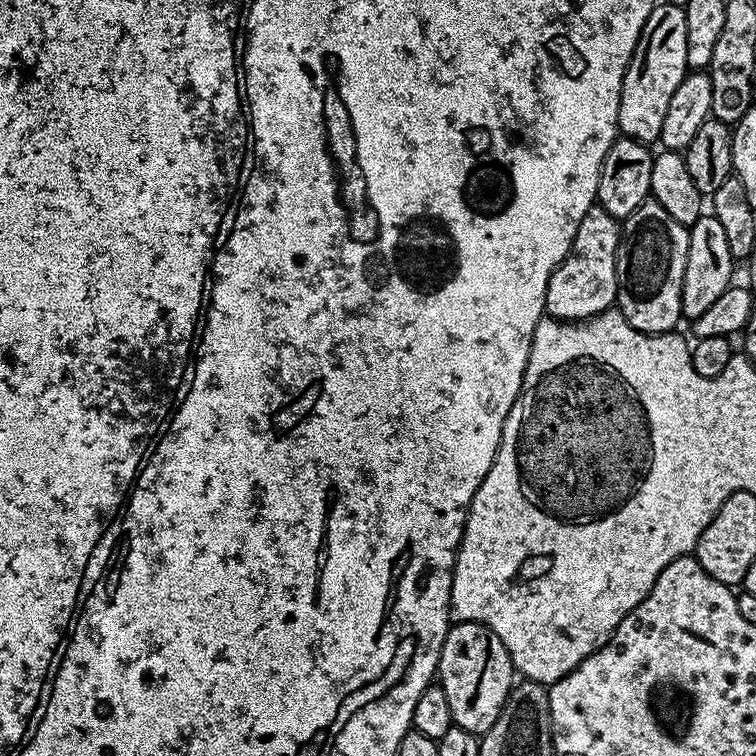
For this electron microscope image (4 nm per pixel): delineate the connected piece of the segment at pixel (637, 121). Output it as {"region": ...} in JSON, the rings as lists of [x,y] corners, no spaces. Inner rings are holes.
{"region":[[[657,3],[640,31],[636,49],[624,75],[618,110],[619,131],[627,139],[641,140],[643,144],[651,145],[659,141],[662,122],[666,118],[666,110],[670,107],[670,98],[674,98],[674,90],[678,90],[689,71],[684,9],[679,3]]]}

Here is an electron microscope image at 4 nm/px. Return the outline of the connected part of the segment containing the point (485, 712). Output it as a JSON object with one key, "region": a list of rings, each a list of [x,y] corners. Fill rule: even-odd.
{"region":[[[469,620],[453,623],[442,642],[438,683],[446,690],[453,725],[475,736],[483,736],[498,722],[498,714],[502,714],[502,706],[512,693],[514,683],[512,659],[506,646],[502,646],[502,638],[485,624]]]}

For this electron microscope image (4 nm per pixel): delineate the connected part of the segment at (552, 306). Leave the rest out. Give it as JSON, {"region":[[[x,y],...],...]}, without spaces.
{"region":[[[593,206],[590,210],[586,210],[582,222],[578,222],[578,234],[574,234],[568,257],[560,264],[557,264],[546,286],[544,307],[551,319],[565,322],[588,320],[592,316],[602,314],[606,309],[616,304],[616,255],[620,245],[621,227],[621,221],[602,207]]]}

